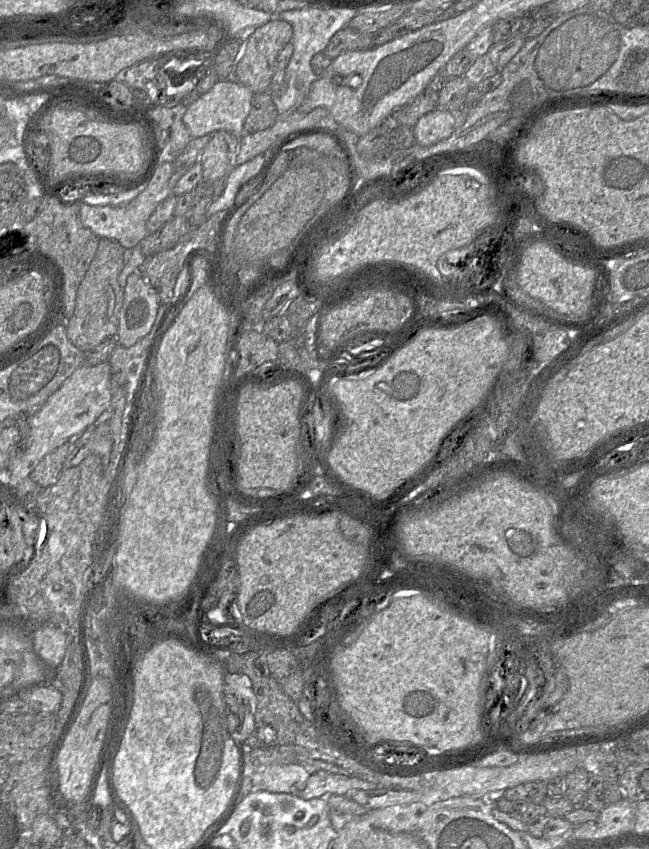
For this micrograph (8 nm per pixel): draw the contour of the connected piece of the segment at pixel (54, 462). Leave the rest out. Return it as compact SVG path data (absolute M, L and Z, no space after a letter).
M67 441L48 453L35 467L30 478L42 488L54 485L62 472L64 463L71 453L73 441Z

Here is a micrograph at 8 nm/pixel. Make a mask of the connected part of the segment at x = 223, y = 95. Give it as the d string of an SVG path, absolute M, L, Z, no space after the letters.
M218 80L214 86L191 103L182 118L192 138L212 135L217 131L226 131L236 137L243 135L243 123L251 109L254 93L239 82Z

